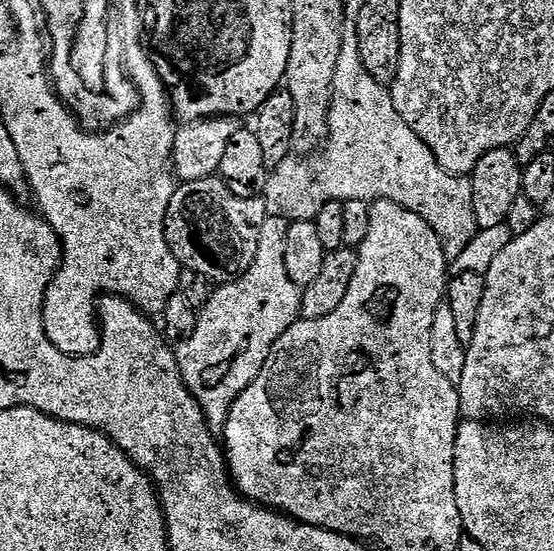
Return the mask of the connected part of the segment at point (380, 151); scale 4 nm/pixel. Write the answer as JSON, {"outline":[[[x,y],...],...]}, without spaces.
{"outline":[[[352,24],[343,27],[340,60],[337,61],[333,88],[324,154],[319,160],[304,164],[300,164],[296,158],[285,158],[278,166],[273,167],[264,195],[266,214],[272,218],[285,218],[290,222],[309,222],[330,202],[364,200],[372,204],[380,199],[388,199],[428,220],[432,232],[440,236],[447,263],[456,261],[479,231],[470,183],[465,177],[450,174],[440,168],[428,144],[424,144],[424,140],[420,140],[420,136],[413,132],[412,128],[408,128],[400,112],[396,111],[389,89],[382,86],[364,68],[359,50],[358,30]]]}

